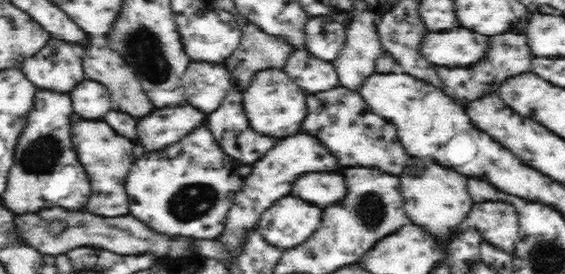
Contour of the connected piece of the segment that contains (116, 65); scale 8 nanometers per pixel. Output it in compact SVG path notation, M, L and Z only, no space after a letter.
M91 43L88 48L79 49L79 52L83 57L86 79L95 80L106 85L117 110L128 113L130 116L135 116L137 119L143 119L144 116L154 112L154 103L146 96L143 85L136 78L135 72L115 50L108 46L100 48Z

